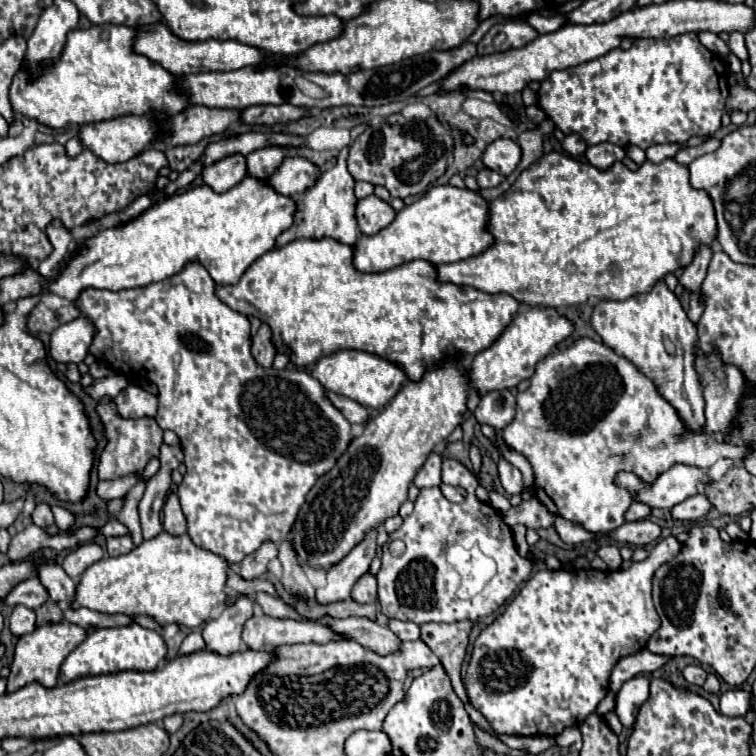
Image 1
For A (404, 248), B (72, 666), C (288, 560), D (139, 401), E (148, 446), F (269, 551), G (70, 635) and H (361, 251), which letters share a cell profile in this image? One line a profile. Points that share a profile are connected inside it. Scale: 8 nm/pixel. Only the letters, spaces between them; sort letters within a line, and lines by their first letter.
A H
B
C
D
E
F
G

